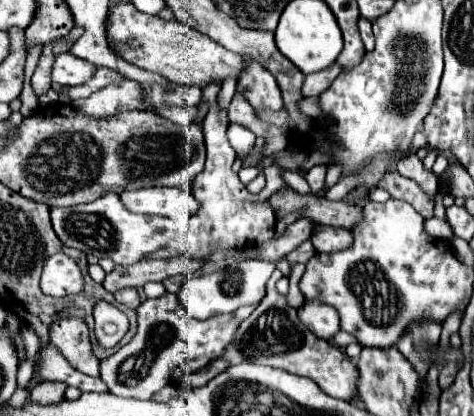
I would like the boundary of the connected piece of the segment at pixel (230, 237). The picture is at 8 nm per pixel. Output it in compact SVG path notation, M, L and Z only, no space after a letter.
M212 98L210 112L202 122L202 132L204 132L206 150L208 150L206 166L196 178L192 178L190 184L172 186L190 190L194 198L200 202L200 212L194 214L192 218L170 218L176 224L176 236L174 240L170 240L171 244L168 248L192 252L194 258L204 258L216 248L248 248L248 246L254 246L254 242L262 242L270 238L276 224L276 214L270 206L270 196L280 192L282 188L288 188L288 184L282 178L284 168L268 166L268 170L262 168L266 176L264 190L258 194L248 192L248 188L240 182L236 170L232 168L236 158L226 138L226 124L228 124L228 112L220 112L216 108L216 98Z

